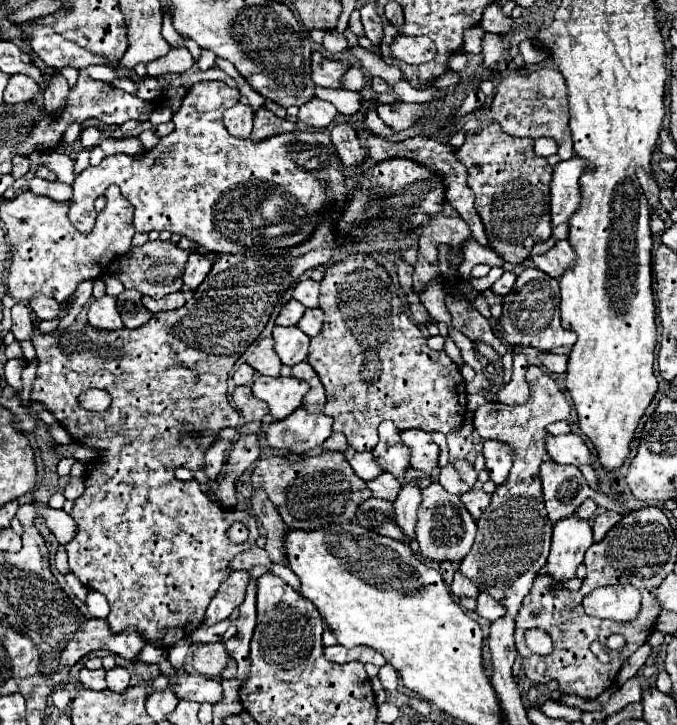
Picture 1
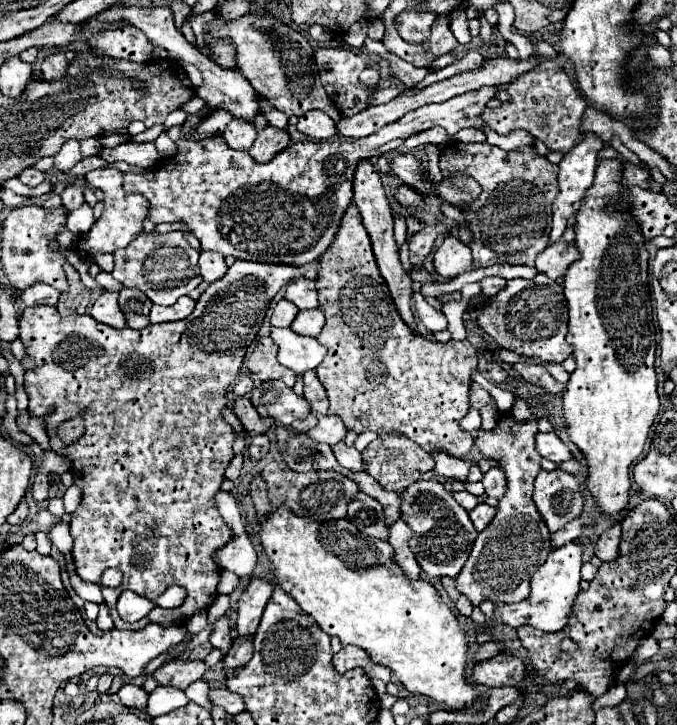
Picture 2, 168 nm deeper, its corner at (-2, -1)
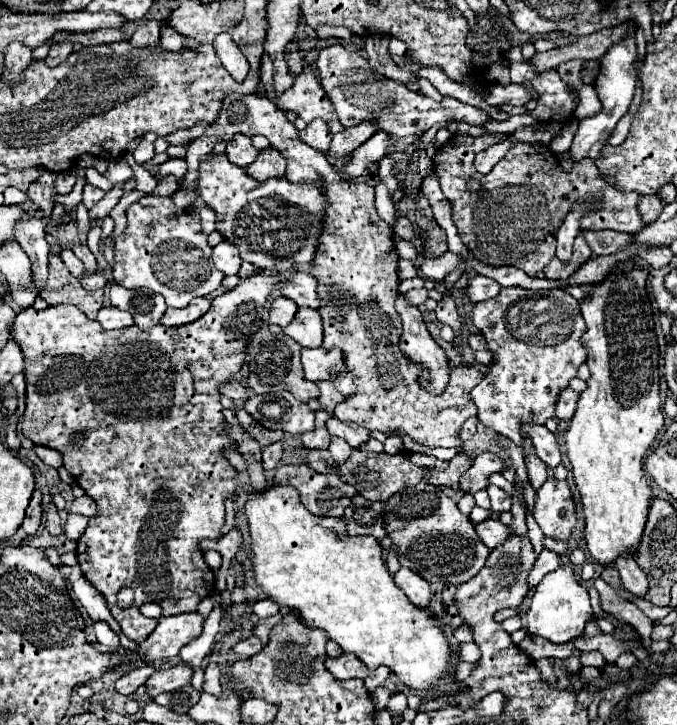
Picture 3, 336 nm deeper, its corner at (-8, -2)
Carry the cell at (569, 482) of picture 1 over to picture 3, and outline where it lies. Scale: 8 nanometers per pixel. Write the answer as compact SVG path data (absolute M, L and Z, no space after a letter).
M548 478L536 492L534 520L544 536L566 540L576 524L576 506L566 480Z

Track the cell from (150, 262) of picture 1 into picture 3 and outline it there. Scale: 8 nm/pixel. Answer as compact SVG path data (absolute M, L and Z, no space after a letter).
M148 194L126 210L126 220L126 230L116 236L114 256L114 280L120 286L150 288L162 294L172 308L184 308L192 298L208 296L220 286L224 274L212 262L212 246L202 234L200 218L192 218L188 212L176 214L170 198Z

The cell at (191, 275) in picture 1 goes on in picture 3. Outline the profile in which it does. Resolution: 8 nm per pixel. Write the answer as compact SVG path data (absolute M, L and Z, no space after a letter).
M220 242L218 246L214 246L214 252L212 252L212 258L214 258L214 264L218 270L222 270L224 274L238 274L240 270L240 264L242 264L242 258L238 254L238 248L230 242Z

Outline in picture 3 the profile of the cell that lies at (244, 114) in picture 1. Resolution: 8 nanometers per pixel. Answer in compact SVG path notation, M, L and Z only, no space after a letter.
M244 134L234 136L226 146L226 158L238 166L252 164L256 160L256 156L258 156L258 150L252 146L252 138L248 138Z

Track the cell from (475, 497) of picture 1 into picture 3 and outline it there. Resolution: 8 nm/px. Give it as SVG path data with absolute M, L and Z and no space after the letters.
M488 518L482 524L478 524L476 532L478 532L478 538L490 550L494 550L494 546L502 546L502 542L506 542L506 536L510 536L508 528L500 520L494 520L494 518Z

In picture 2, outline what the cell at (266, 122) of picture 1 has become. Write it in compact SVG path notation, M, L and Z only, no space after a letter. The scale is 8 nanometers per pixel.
M266 125L264 129L258 131L258 137L254 141L254 145L248 149L248 153L254 157L254 161L258 163L266 163L270 161L278 151L286 149L292 143L288 131Z

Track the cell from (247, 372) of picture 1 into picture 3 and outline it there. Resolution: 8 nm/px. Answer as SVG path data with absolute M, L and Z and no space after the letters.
M230 380L230 382L226 382L226 384L220 384L220 392L226 394L228 398L232 398L232 400L238 402L238 404L248 398L248 390L246 390L242 384L234 382L234 380Z

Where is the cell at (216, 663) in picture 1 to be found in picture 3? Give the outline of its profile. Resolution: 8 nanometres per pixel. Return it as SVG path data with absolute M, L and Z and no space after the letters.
M174 664L168 670L160 668L146 680L146 694L148 698L154 700L162 692L172 692L190 684L190 678L192 678L192 668L186 664Z

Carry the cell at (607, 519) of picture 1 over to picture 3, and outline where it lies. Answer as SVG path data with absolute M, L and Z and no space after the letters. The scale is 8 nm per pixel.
M620 556L616 560L616 570L620 572L622 584L628 592L632 592L636 598L644 598L648 590L648 576L642 572L642 568L636 564L632 556Z

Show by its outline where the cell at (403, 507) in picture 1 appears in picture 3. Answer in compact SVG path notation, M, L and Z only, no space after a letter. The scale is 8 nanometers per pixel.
M402 568L396 572L394 582L398 588L402 588L402 592L410 600L410 604L414 604L418 608L428 608L428 604L432 600L432 592L430 592L430 584L424 578L414 574L412 570Z

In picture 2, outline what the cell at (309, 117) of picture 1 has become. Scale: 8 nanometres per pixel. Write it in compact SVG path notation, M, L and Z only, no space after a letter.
M312 109L312 113L304 113L304 117L298 119L298 131L302 131L306 137L322 141L336 135L336 123L326 113L320 113Z

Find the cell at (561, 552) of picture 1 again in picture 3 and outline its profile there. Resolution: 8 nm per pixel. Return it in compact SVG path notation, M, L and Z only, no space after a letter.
M560 566L558 570L550 572L544 576L544 580L538 584L530 612L526 616L528 624L526 630L528 634L542 636L544 640L550 640L554 644L566 644L578 636L582 636L586 622L592 618L592 608L590 608L590 596L586 588L580 586L576 580L576 574L572 566Z

